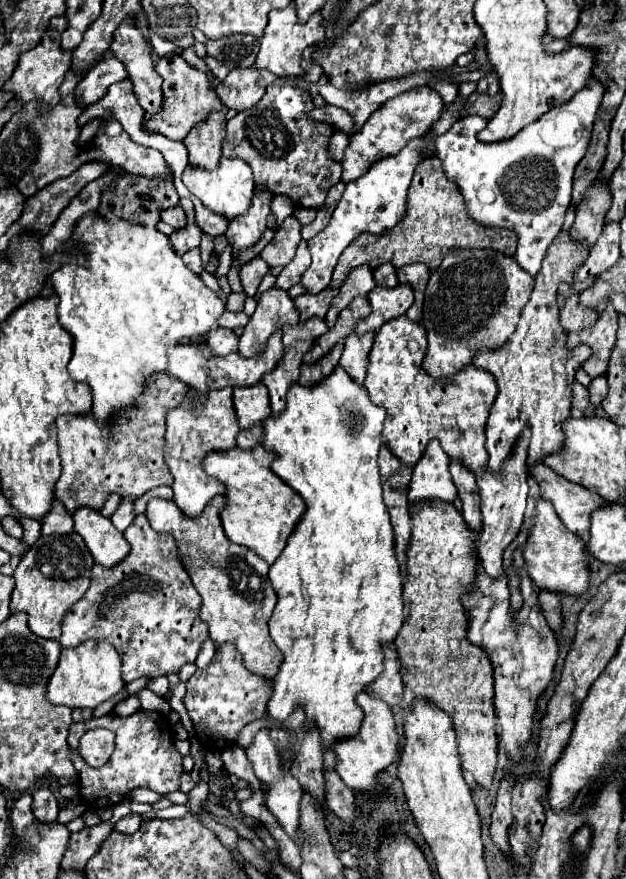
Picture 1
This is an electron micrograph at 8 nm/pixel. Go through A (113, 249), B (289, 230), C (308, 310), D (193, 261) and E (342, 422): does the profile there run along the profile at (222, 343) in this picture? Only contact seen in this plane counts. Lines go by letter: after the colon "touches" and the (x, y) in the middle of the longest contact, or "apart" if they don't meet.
A: touches (209, 342)
B: apart
C: apart
D: apart
E: apart

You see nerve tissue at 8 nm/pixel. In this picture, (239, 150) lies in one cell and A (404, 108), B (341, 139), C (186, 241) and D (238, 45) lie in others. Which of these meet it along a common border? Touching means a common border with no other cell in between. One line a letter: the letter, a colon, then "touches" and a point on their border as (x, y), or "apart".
A: touches (342, 171)
B: touches (328, 150)
C: apart
D: apart

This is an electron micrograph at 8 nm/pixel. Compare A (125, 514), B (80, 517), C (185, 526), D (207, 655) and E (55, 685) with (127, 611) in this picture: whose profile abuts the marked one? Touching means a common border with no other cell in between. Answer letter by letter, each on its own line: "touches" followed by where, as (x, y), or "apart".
A: touches (129, 525)
B: touches (122, 560)
C: touches (185, 568)
D: touches (200, 650)
E: touches (108, 643)

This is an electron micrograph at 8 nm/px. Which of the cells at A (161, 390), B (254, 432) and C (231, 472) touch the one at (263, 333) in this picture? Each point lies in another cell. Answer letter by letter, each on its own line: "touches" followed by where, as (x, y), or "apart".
A: apart
B: apart
C: apart

